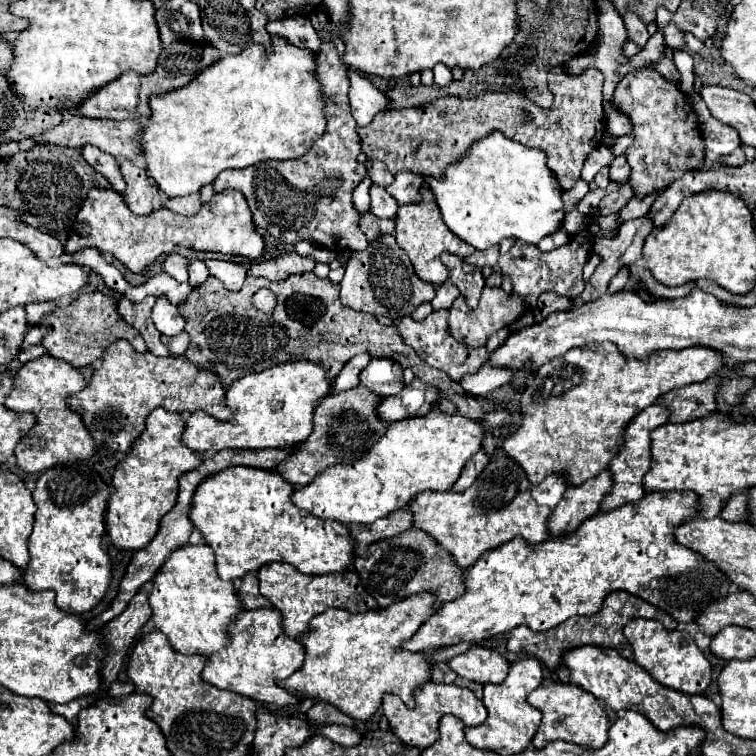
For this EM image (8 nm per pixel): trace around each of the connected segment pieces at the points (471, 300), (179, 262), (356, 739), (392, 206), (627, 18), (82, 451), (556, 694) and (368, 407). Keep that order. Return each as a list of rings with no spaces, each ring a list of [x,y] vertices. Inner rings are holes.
[[[469,266],[469,272],[465,272],[465,274],[459,274],[459,270],[453,270],[453,272],[451,272],[451,282],[453,282],[453,284],[461,290],[461,294],[467,298],[467,304],[469,304],[471,308],[475,308],[477,302],[479,302],[481,290],[483,290],[483,286],[485,286],[481,268]]]
[[[171,254],[165,258],[165,264],[163,264],[165,272],[169,276],[173,276],[177,282],[187,282],[187,260],[179,254]]]
[[[337,724],[325,726],[319,734],[327,736],[331,742],[335,742],[339,746],[345,746],[345,748],[353,748],[353,746],[357,746],[361,742],[361,734],[357,730],[347,728],[347,726],[337,726]]]
[[[371,186],[369,194],[371,194],[371,212],[375,216],[379,216],[379,218],[395,218],[399,204],[395,202],[395,198],[391,198],[387,194],[385,188]]]
[[[627,10],[623,14],[623,22],[625,22],[625,28],[627,28],[627,42],[635,42],[637,46],[645,46],[647,40],[649,40],[645,22],[631,10]]]
[[[49,354],[35,358],[27,364],[23,364],[13,378],[13,390],[5,398],[5,406],[13,412],[33,412],[37,416],[35,426],[27,432],[27,436],[21,438],[21,442],[15,448],[17,466],[23,472],[41,472],[57,464],[75,462],[75,460],[87,460],[95,452],[95,442],[91,434],[87,434],[87,428],[83,426],[81,418],[65,406],[65,398],[73,392],[83,390],[85,378],[83,374]]]
[[[553,682],[549,686],[539,686],[537,690],[533,690],[527,696],[527,702],[533,708],[541,710],[541,714],[543,714],[541,726],[531,742],[535,748],[543,748],[547,742],[553,742],[553,740],[565,740],[565,742],[583,746],[587,750],[599,750],[605,746],[607,730],[609,730],[607,714],[603,710],[601,702],[593,694],[587,694],[585,690],[581,690],[579,686],[561,684],[561,682]]]
[[[365,386],[345,390],[343,394],[327,396],[315,410],[311,436],[303,444],[299,444],[299,450],[291,454],[291,458],[287,458],[287,462],[283,462],[277,472],[293,486],[305,486],[325,468],[355,462],[357,458],[361,458],[367,450],[365,446],[375,444],[387,430],[387,426],[383,426],[383,422],[375,418],[375,402],[379,402],[379,398],[371,394],[371,390]]]

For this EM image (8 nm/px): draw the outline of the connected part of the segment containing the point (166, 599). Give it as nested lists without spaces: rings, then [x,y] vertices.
[[[187,544],[171,552],[153,578],[149,606],[153,610],[151,620],[155,628],[167,636],[171,648],[179,654],[199,656],[211,656],[227,646],[227,624],[243,610],[233,584],[215,576],[215,556],[207,544]]]

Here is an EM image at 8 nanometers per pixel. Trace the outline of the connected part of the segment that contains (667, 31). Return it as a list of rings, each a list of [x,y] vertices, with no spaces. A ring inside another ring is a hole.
[[[675,24],[665,26],[661,32],[663,32],[663,38],[665,38],[665,46],[669,46],[671,50],[675,50],[675,48],[683,48],[683,46],[685,46],[685,42],[683,42],[683,34],[677,30]]]

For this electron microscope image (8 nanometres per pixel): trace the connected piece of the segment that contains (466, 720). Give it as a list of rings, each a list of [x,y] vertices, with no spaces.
[[[423,682],[417,690],[415,690],[415,708],[409,710],[399,698],[395,698],[393,694],[385,694],[383,696],[383,714],[389,720],[389,728],[401,738],[401,742],[405,746],[417,746],[419,750],[431,746],[431,742],[435,742],[439,738],[439,718],[443,714],[453,714],[455,718],[459,718],[465,726],[479,726],[485,718],[487,718],[487,710],[483,706],[483,702],[469,690],[469,688],[459,688],[455,684],[435,684],[435,682]]]

